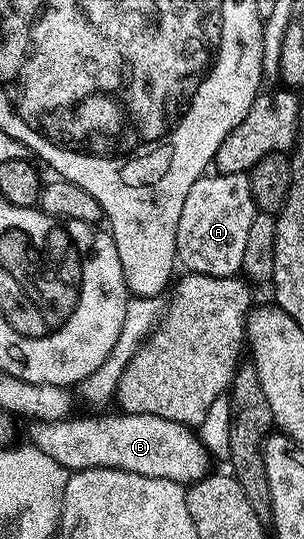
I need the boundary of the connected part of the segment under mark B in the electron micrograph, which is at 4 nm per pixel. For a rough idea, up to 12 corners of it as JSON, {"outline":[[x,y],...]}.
{"outline":[[125,412],[31,421],[69,473],[117,468],[185,486],[209,475],[189,425]]}

